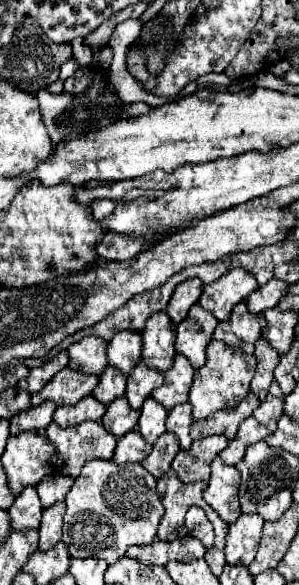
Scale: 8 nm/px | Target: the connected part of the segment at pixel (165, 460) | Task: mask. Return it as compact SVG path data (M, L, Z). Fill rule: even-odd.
M164 433L156 443L154 443L154 451L142 461L142 467L154 475L156 479L160 479L172 465L176 453L180 451L180 445L176 441L176 435L172 433Z

